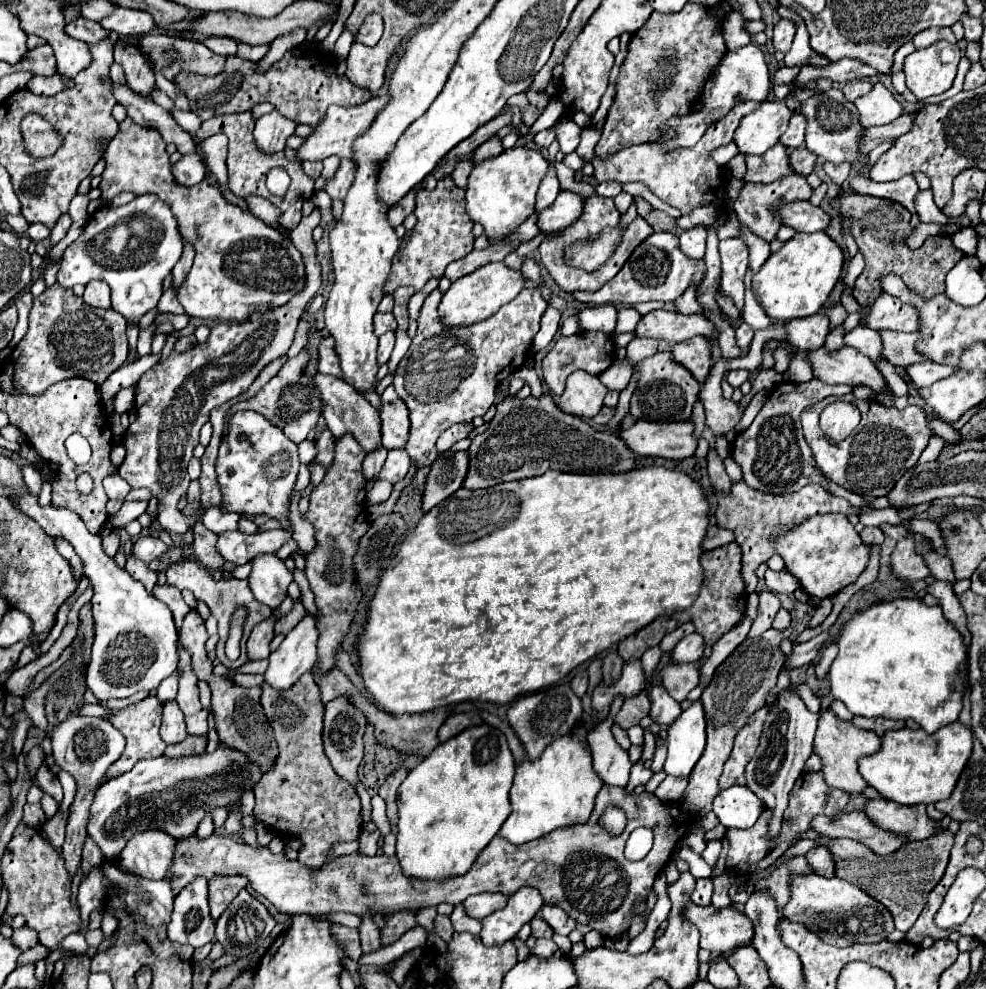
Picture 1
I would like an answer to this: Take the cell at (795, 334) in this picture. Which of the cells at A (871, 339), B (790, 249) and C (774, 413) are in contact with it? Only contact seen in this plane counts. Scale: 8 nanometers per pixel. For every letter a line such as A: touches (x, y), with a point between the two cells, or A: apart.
A: apart
B: touches (803, 317)
C: apart

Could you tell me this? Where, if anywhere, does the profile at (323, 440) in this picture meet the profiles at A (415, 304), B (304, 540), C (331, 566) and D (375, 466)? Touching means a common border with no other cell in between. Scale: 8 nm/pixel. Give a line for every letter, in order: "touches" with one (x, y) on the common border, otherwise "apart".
A: apart
B: apart
C: touches (334, 454)
D: apart

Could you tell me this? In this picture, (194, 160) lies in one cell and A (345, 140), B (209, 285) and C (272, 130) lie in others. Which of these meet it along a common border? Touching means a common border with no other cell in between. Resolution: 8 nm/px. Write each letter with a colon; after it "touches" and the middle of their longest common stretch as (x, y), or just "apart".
A: apart
B: touches (181, 184)
C: apart

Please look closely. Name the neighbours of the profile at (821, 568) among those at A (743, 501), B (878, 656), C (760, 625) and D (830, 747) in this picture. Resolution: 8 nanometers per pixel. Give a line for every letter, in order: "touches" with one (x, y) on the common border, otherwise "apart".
A: touches (803, 522)
B: apart
C: apart
D: apart

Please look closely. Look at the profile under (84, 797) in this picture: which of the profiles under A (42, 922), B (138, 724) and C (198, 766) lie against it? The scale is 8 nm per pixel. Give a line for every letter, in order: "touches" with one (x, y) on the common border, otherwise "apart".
A: touches (66, 865)
B: touches (122, 751)
C: touches (90, 807)

